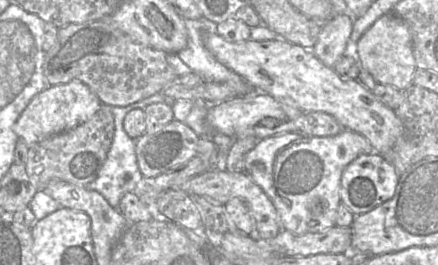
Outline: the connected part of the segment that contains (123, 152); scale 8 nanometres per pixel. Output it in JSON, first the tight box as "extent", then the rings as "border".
{"extent":[85,102,143,209],"border":[[[136,102],[124,107],[111,107],[115,125],[113,141],[108,151],[106,161],[97,178],[85,185],[87,189],[99,192],[115,209],[118,209],[122,196],[127,192],[133,192],[138,182],[143,178],[138,167],[135,140],[130,138],[123,128],[124,118],[128,112],[134,110],[134,108],[132,108],[134,104],[136,104]]]}

